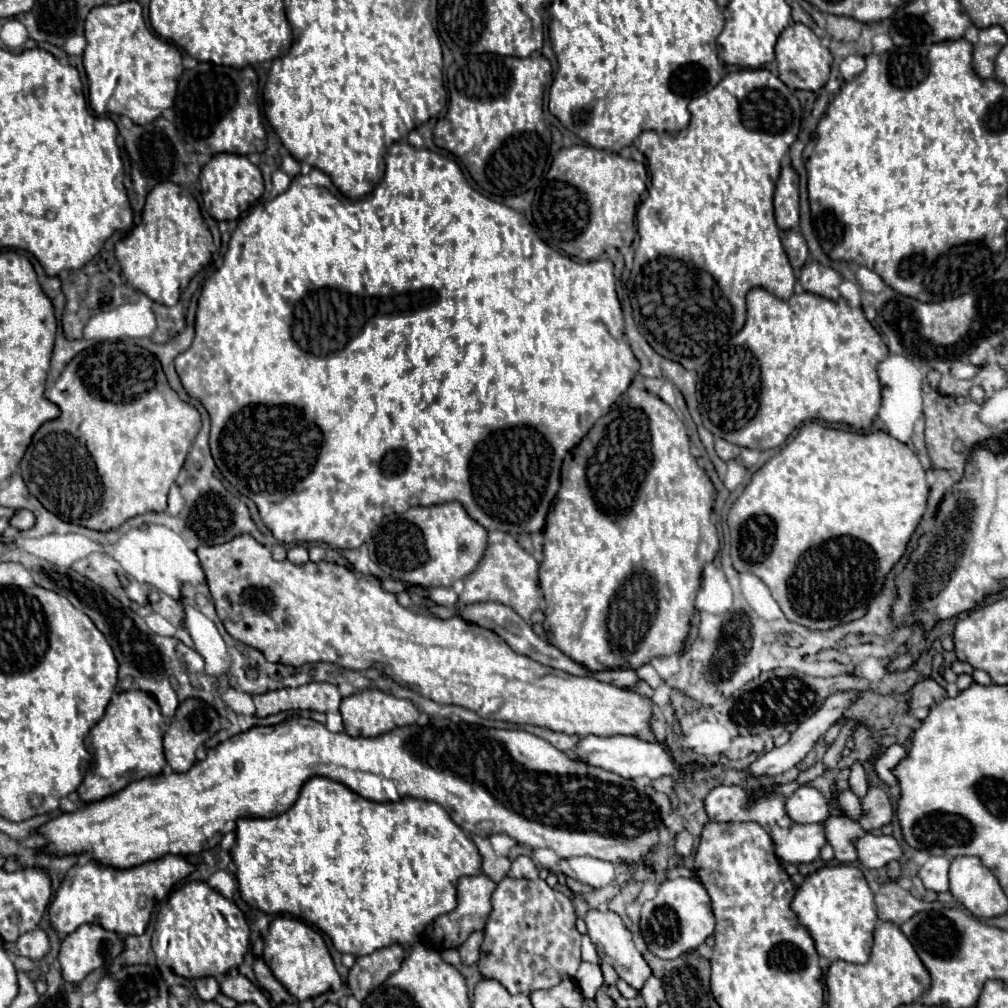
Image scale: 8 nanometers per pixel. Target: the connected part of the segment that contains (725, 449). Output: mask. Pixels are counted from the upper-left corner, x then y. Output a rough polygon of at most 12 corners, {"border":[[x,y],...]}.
{"border":[[716,440],[716,454],[724,462],[736,458],[740,446],[724,440]]}

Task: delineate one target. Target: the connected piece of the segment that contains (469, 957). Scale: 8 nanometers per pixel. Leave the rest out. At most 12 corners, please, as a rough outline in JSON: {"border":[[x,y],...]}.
{"border":[[482,932],[458,948],[464,966],[478,962]]}

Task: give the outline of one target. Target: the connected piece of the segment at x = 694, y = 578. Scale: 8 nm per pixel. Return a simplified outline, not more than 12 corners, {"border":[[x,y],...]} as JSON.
{"border":[[630,386],[540,530],[546,636],[682,650],[718,552],[684,422]]}

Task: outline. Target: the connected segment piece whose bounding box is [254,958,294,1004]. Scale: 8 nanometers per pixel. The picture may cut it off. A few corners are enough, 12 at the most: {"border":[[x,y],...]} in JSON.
{"border":[[262,958],[254,962],[258,984],[276,1004],[294,1002]]}

